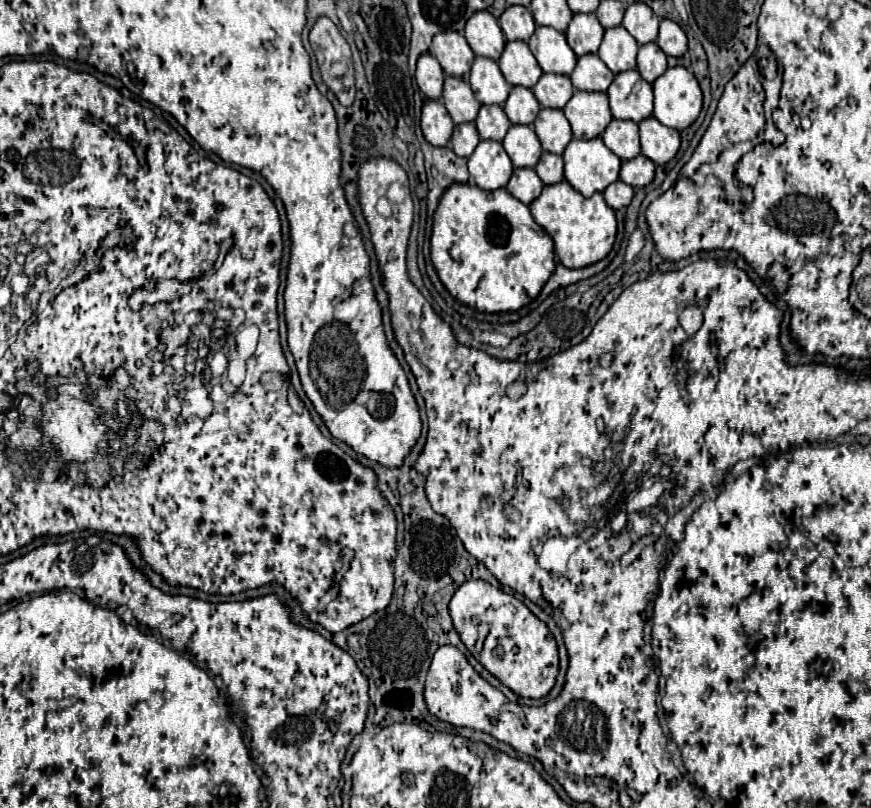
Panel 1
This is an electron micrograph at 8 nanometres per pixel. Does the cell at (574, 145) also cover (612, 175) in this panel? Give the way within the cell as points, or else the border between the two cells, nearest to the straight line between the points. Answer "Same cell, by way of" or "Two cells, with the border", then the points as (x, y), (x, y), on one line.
Same cell, by way of (604, 165), (607, 176)

